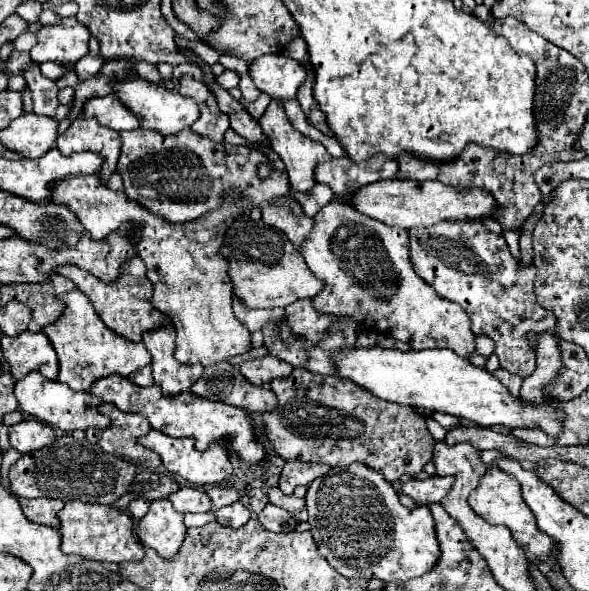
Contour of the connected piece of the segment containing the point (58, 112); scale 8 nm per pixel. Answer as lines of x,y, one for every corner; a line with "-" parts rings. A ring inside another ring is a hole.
33,63
31,67
27,67
23,71
23,79
27,81
27,85
33,93
33,113
49,115
49,117
55,117
57,121
61,121
67,115
71,105
59,105
59,101
57,101
59,89
55,87
55,81
43,77
37,63

